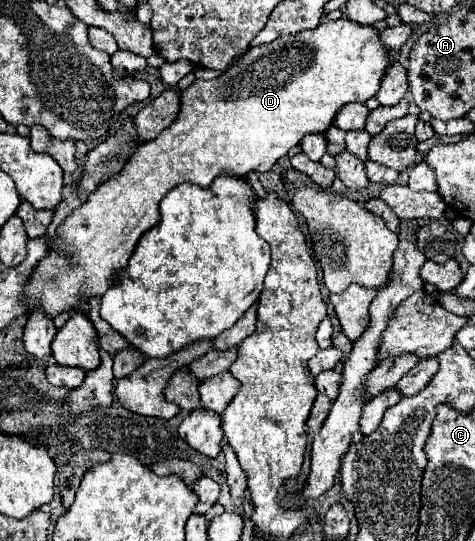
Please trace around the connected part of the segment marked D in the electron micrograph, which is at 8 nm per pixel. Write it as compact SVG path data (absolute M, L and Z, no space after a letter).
M340 17L336 21L322 21L312 31L284 35L268 45L252 47L240 63L230 65L218 79L196 79L180 93L182 107L176 121L156 139L140 145L124 171L100 185L100 189L96 189L96 193L92 193L84 205L74 209L64 225L58 227L56 239L50 239L50 255L38 263L32 281L26 287L30 311L42 305L50 317L56 317L62 311L78 307L80 297L88 301L90 297L104 295L114 277L112 273L126 267L142 233L160 221L158 205L170 189L184 181L206 189L212 179L222 173L244 177L250 171L270 171L272 165L298 145L304 135L326 131L342 105L364 103L374 97L388 65L390 53L380 43L380 31Z

